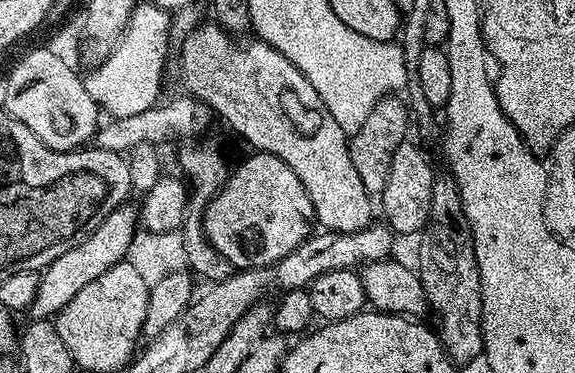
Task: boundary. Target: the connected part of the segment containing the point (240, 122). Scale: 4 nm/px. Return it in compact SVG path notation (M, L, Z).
M208 22L183 39L179 67L183 70L183 83L188 87L184 88L194 98L206 103L218 118L220 115L245 142L252 143L255 151L281 157L281 161L301 177L301 185L305 185L305 193L309 193L309 201L313 201L315 223L323 226L320 228L324 232L349 233L372 226L373 199L367 194L365 185L361 185L357 169L353 169L349 136L337 121L333 121L333 113L325 109L317 89L313 89L307 78L287 58L277 53L277 49L262 41L239 44L240 40L224 31L218 23Z

